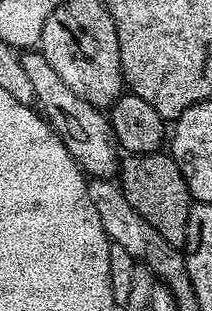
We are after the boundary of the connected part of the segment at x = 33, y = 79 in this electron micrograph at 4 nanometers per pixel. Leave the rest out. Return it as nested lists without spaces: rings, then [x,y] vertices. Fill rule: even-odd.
[[[27,50],[20,55],[22,69],[29,74],[35,104],[41,109],[48,124],[55,129],[61,142],[69,150],[88,177],[111,178],[121,167],[121,149],[115,141],[108,113],[79,97],[65,84],[64,79],[49,66],[39,50]]]

